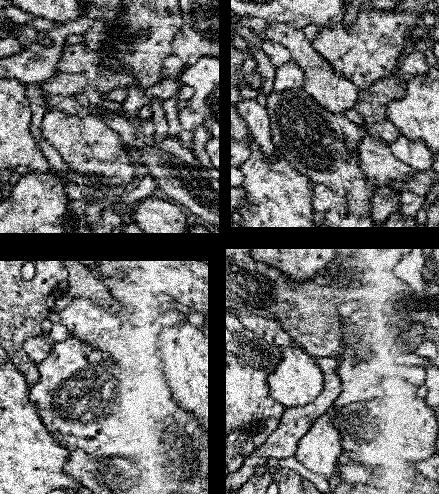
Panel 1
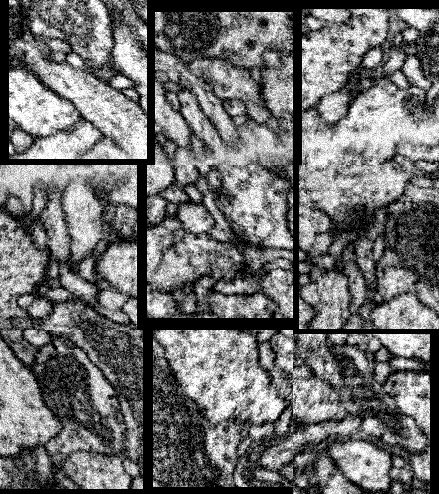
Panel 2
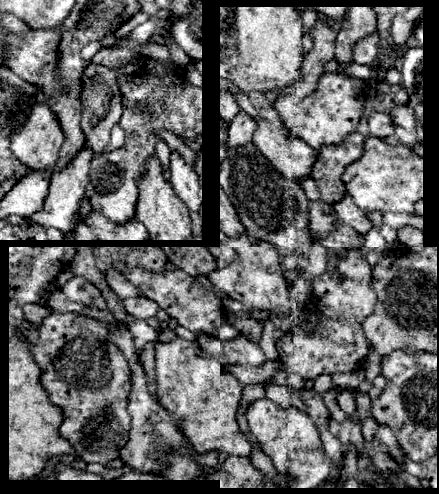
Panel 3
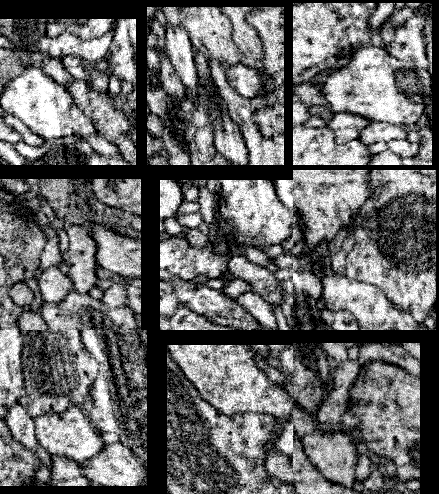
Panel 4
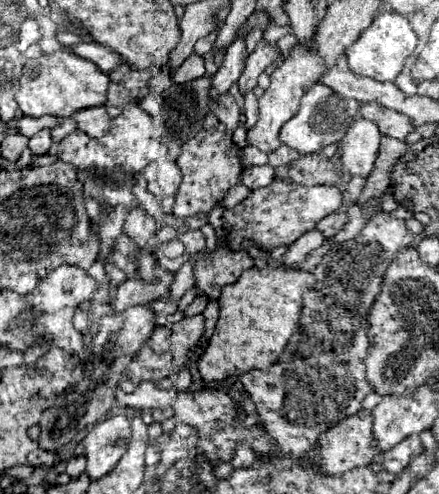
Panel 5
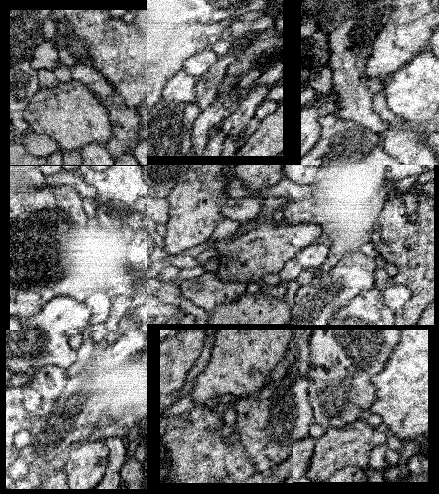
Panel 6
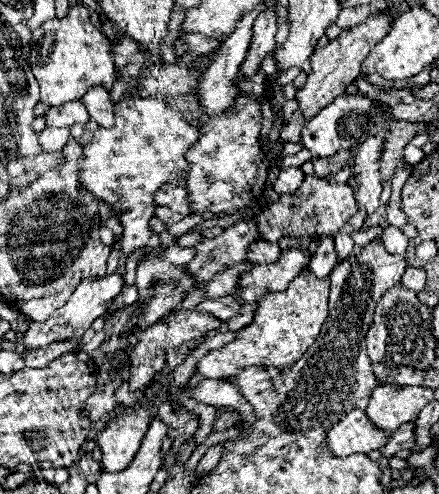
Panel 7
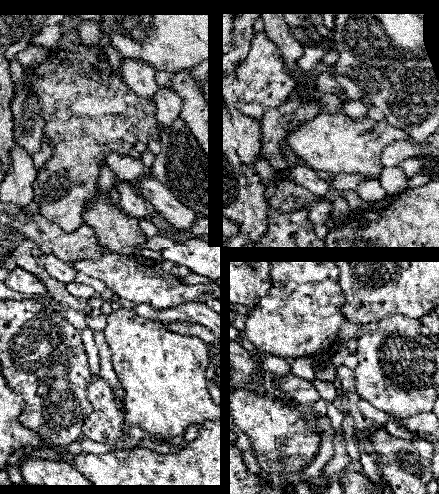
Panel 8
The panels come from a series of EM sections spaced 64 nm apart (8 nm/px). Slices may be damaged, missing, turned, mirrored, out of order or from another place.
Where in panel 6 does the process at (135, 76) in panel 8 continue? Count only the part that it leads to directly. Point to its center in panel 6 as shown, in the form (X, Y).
(197, 65)

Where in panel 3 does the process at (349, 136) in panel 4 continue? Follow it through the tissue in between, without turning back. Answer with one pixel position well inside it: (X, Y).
(356, 218)

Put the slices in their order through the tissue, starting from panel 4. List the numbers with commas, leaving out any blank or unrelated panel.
4, 7, 2, 5, 6, 1, 3, 8

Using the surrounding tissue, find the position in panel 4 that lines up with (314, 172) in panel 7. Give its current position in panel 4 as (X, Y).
(165, 235)

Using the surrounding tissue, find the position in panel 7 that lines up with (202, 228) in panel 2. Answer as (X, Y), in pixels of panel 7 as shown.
(286, 191)

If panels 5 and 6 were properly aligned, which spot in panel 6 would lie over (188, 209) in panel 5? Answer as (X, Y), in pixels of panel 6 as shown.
(178, 240)

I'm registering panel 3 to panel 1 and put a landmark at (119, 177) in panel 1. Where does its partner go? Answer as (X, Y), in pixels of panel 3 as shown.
(320, 468)

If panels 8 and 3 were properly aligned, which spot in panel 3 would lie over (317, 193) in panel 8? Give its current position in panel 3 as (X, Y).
(360, 232)

